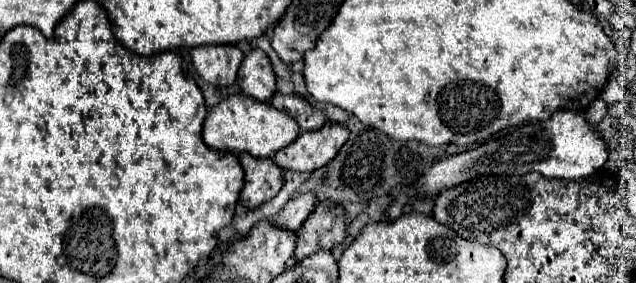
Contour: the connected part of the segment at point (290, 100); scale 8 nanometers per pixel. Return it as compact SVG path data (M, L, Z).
M276 92L274 98L272 98L272 106L286 112L288 116L292 116L298 122L300 130L304 130L304 132L318 130L328 122L328 118L326 118L326 114L322 110L316 110L312 104L308 104L298 94L288 94L286 96L286 94Z

